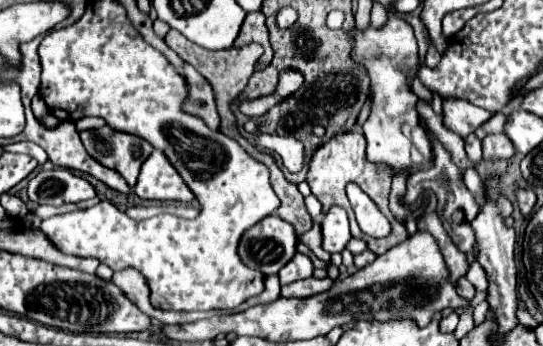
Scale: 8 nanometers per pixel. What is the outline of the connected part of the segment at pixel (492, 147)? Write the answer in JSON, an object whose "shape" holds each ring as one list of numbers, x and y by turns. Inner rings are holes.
{"shape":[[504,133,486,135,486,139,482,141,482,149,484,149,484,159,486,161,510,159,514,155,514,147,510,145,510,141,508,141,508,137]]}

